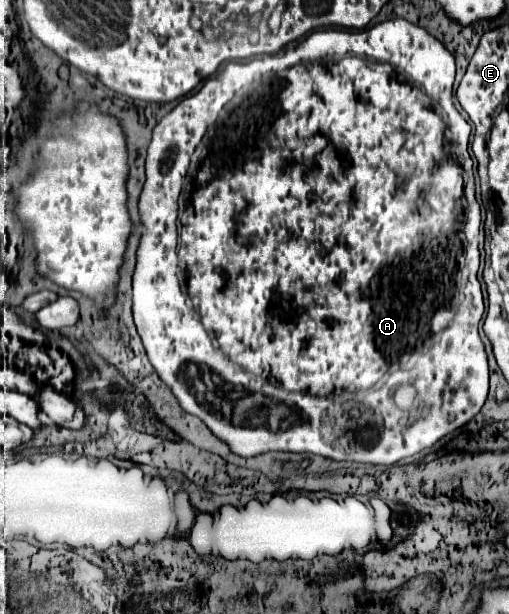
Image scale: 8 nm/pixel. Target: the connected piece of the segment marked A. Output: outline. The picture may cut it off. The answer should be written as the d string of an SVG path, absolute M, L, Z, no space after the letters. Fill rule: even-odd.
M390 19L390 21L378 23L372 29L364 29L364 31L322 29L322 31L310 33L302 43L296 45L296 49L288 49L288 51L282 51L282 53L280 51L278 54L270 56L258 53L254 57L232 59L232 61L220 63L220 67L212 73L212 77L206 77L204 85L198 89L200 97L204 97L208 107L210 105L216 107L216 109L212 109L212 111L216 111L216 115L214 115L216 119L214 121L192 121L192 119L198 119L198 115L204 113L204 111L202 111L202 107L200 109L194 107L196 113L184 113L186 111L186 97L184 97L154 127L152 141L150 141L150 147L148 147L148 157L146 157L146 183L144 183L144 191L142 191L142 197L140 197L140 215L142 215L142 225L144 225L146 231L144 231L140 247L138 247L138 263L136 263L134 270L134 323L154 371L170 387L170 391L176 395L182 411L202 419L206 423L206 427L216 437L220 437L220 441L224 441L234 455L256 457L256 455L266 453L266 451L292 451L292 453L316 453L316 455L330 457L330 459L336 459L336 461L356 461L356 463L370 463L370 465L392 465L392 463L396 463L396 461L400 461L404 457L412 457L414 453L432 447L444 435L448 435L450 431L454 431L454 429L462 427L464 423L468 423L482 409L482 405L486 401L486 395L488 395L488 363L486 363L484 343L482 343L482 339L478 335L478 321L484 315L483 295L482 291L480 291L480 283L478 283L477 277L480 263L478 245L481 209L475 196L473 161L468 151L470 125L468 125L468 122L462 117L460 112L456 111L456 107L452 103L450 85L454 83L454 73L456 73L456 65L454 65L452 53L436 37L432 37L426 29L422 29L418 25L412 25L406 19ZM182 191L184 191L184 213L180 215L182 217L180 249L184 251L182 253L184 255L182 257L184 259L184 263L182 263L184 267L180 267L180 257L178 257L178 251L176 251L176 247L178 247L178 225L176 225L176 219L178 219L178 197L182 195ZM246 397L250 397L252 401L246 403Z

